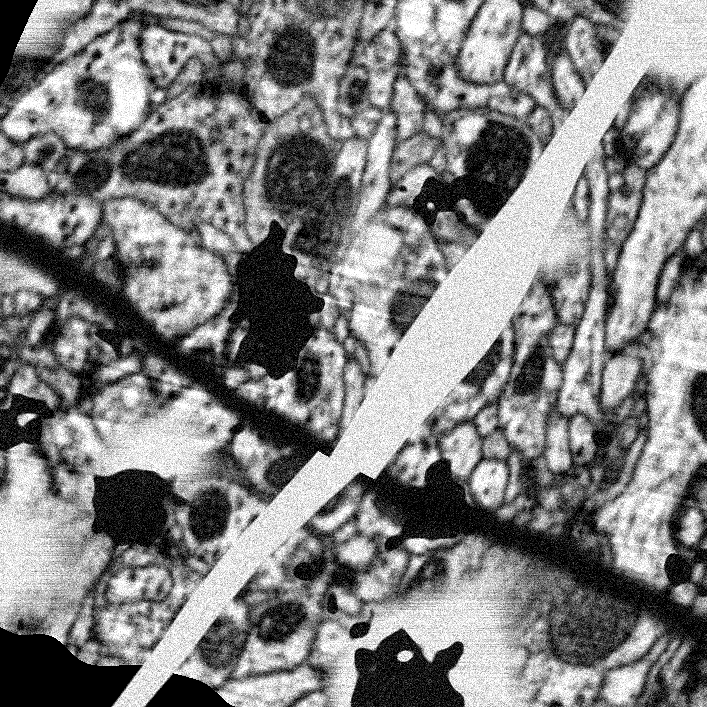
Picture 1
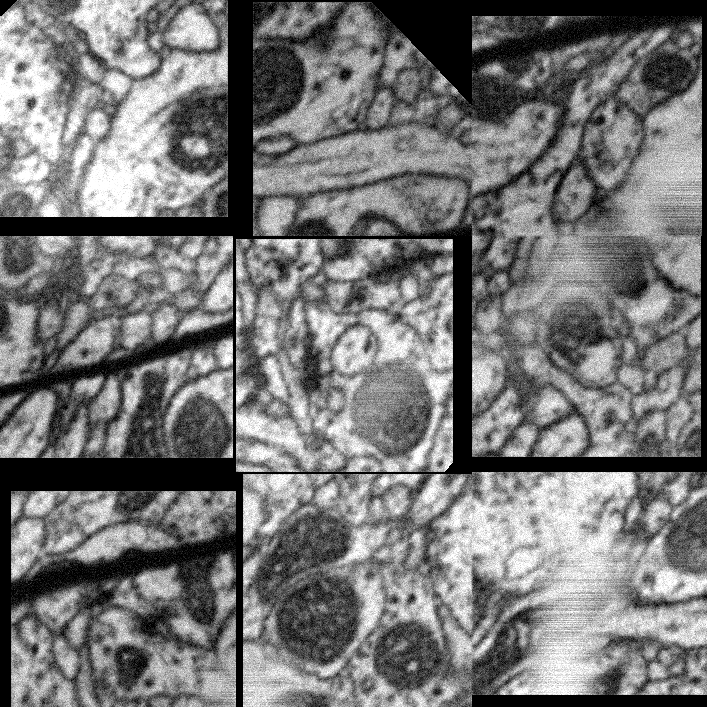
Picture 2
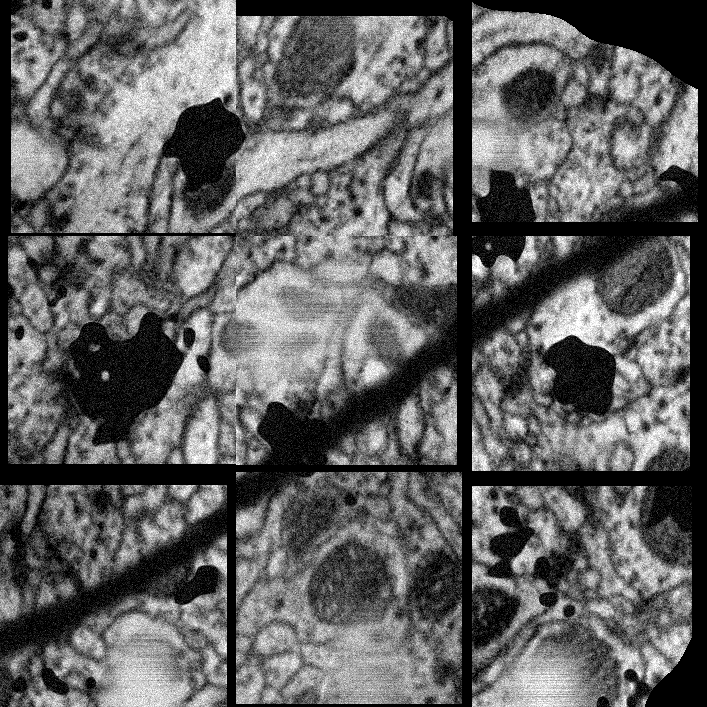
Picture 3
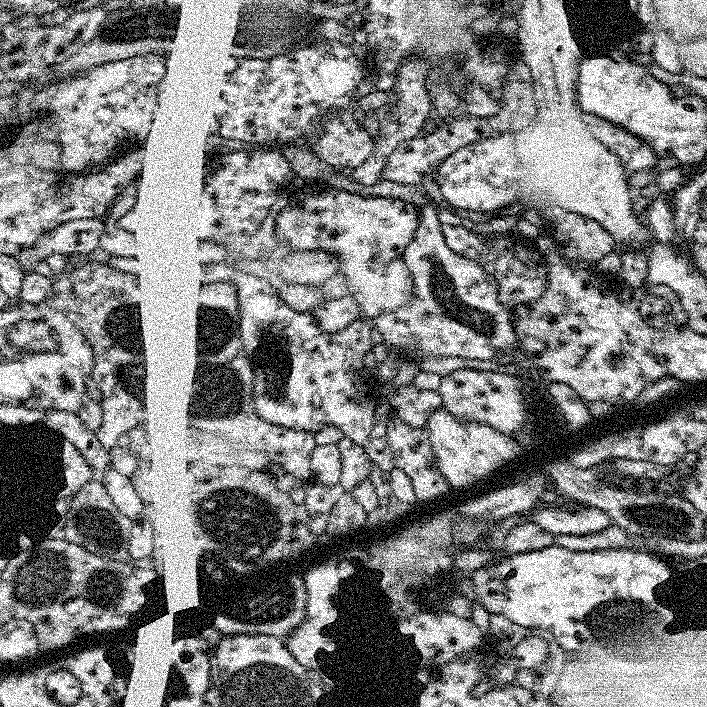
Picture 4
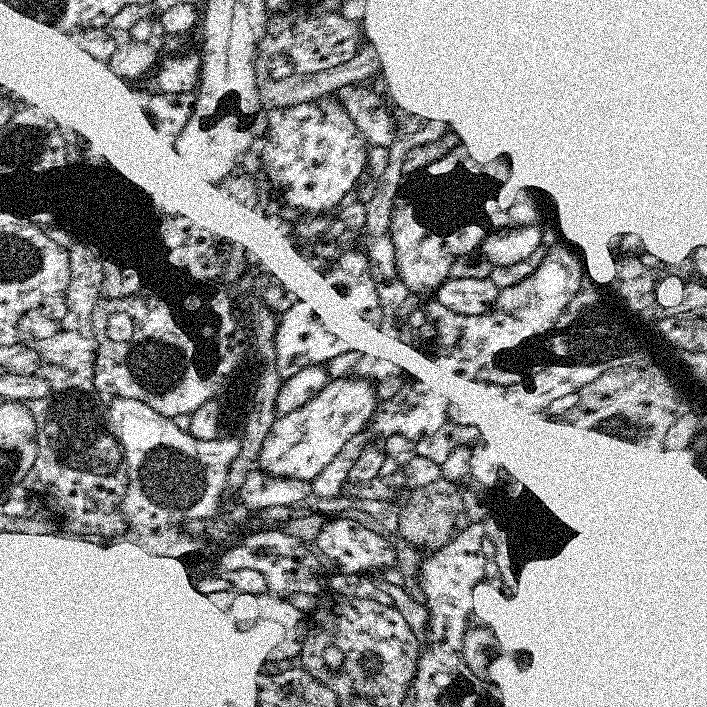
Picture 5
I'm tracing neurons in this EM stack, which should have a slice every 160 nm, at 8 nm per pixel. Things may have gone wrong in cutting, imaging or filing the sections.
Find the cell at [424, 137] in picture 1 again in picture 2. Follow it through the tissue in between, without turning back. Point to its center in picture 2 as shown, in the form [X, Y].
[671, 351]

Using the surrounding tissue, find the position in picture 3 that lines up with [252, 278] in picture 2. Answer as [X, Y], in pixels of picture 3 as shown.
[486, 419]

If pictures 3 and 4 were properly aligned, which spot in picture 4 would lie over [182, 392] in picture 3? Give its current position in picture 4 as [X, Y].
[362, 221]

